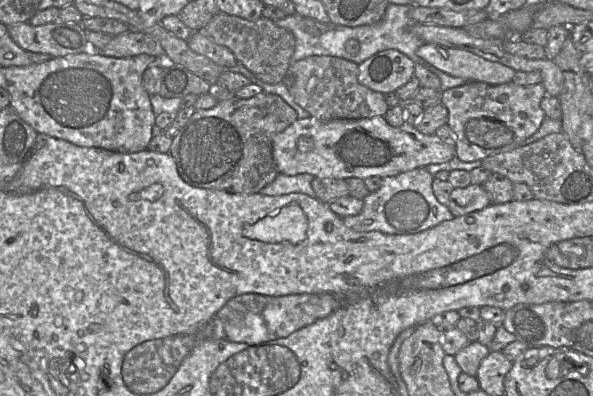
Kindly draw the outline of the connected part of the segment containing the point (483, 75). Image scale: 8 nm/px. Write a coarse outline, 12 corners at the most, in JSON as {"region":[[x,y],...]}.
{"region":[[424,43],[417,55],[467,82],[500,85],[516,71],[470,51]]}

